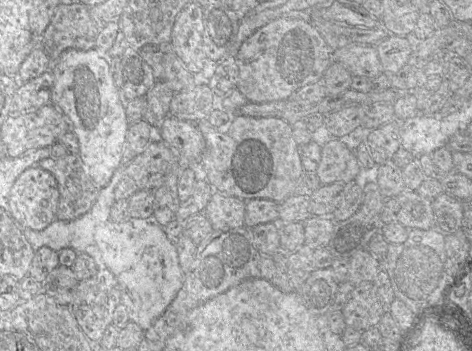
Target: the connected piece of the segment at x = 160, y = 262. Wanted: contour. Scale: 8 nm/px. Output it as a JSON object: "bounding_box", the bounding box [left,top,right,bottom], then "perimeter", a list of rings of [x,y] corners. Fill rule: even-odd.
{"bounding_box":[19,166,185,331],"perimeter":[[[119,166],[109,183],[101,188],[91,209],[81,217],[72,221],[55,219],[40,231],[19,227],[35,251],[42,247],[56,252],[71,248],[78,254],[91,256],[98,269],[112,272],[120,287],[120,304],[126,307],[130,321],[145,331],[174,300],[185,274],[179,264],[175,242],[166,236],[163,227],[152,216],[148,219],[128,218],[122,222],[110,219],[114,190],[124,177],[123,171],[124,166]]]}

